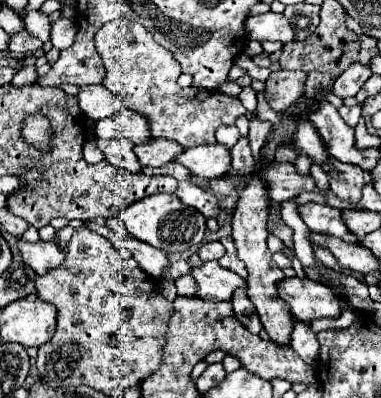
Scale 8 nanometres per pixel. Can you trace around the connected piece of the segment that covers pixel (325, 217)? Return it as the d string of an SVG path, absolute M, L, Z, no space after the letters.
M307 202L303 206L297 206L297 212L301 216L301 220L307 224L307 228L311 232L319 232L319 234L329 234L329 236L337 236L345 242L353 242L353 244L361 244L345 226L345 222L341 220L341 210L331 208L327 204L315 204L315 202Z

